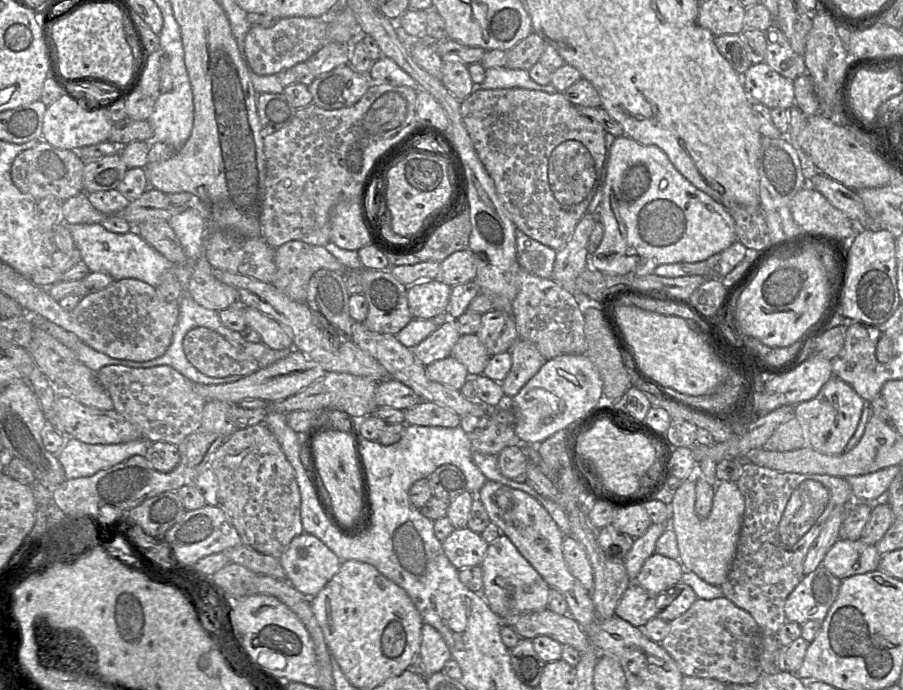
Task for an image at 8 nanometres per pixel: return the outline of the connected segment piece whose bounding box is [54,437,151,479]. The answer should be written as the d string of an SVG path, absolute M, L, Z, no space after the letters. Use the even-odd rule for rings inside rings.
M67 437L62 449L54 455L62 465L66 478L73 479L92 476L135 455L145 456L149 444L151 442L144 438L119 444L88 444L73 437Z

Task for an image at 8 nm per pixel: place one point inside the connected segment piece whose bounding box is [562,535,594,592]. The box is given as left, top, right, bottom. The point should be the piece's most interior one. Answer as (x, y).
(574, 554)

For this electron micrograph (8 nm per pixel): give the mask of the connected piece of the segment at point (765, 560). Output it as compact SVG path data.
M744 462L742 475L736 484L745 500L745 512L736 555L727 579L720 587L727 599L754 618L763 634L775 636L787 621L784 610L786 599L804 577L803 562L807 551L833 509L854 501L852 488L846 478L781 472L751 462Z

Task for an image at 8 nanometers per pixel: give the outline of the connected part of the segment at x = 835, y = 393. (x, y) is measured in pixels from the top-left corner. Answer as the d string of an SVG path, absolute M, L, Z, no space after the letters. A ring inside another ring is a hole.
M832 376L811 400L797 404L794 416L799 420L806 438L806 446L826 455L838 455L854 435L866 402L846 382Z

